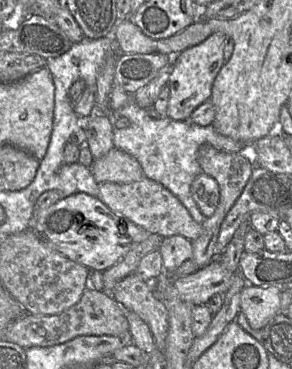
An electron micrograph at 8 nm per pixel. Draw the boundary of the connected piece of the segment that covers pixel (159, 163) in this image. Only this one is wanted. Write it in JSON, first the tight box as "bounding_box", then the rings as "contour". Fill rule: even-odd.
{"bounding_box":[108,99,250,224],"contour":[[[134,99],[127,105],[115,110],[108,110],[113,128],[114,147],[134,157],[142,167],[145,177],[162,184],[173,193],[188,210],[191,217],[202,224],[206,217],[202,214],[191,194],[193,180],[202,173],[198,162],[198,150],[203,144],[232,153],[247,153],[250,145],[221,135],[213,125],[200,126],[191,121],[176,121],[169,117],[154,119],[146,109],[139,107]],[[126,117],[130,126],[125,129],[116,128],[115,121]]]}

